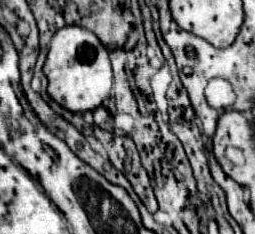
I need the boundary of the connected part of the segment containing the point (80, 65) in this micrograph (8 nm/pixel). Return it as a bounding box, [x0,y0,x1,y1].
[43,25,113,113]

